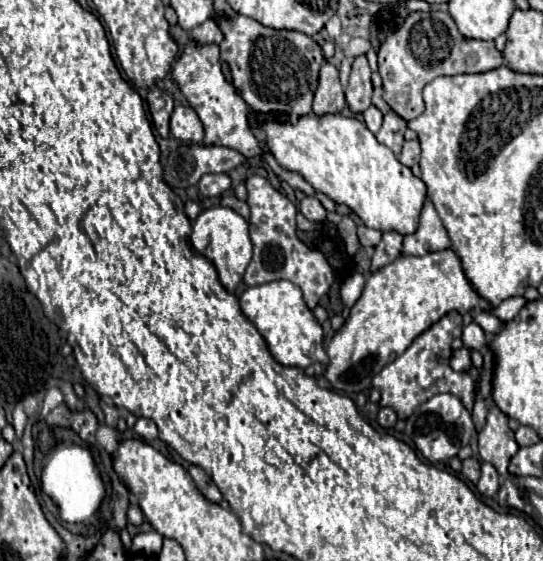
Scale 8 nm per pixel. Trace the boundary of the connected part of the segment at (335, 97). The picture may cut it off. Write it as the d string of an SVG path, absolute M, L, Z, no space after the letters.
M324 62L320 68L320 78L318 78L318 88L314 94L314 114L324 116L324 114L336 114L346 106L344 98L344 88L340 86L338 80L338 68L330 62Z

